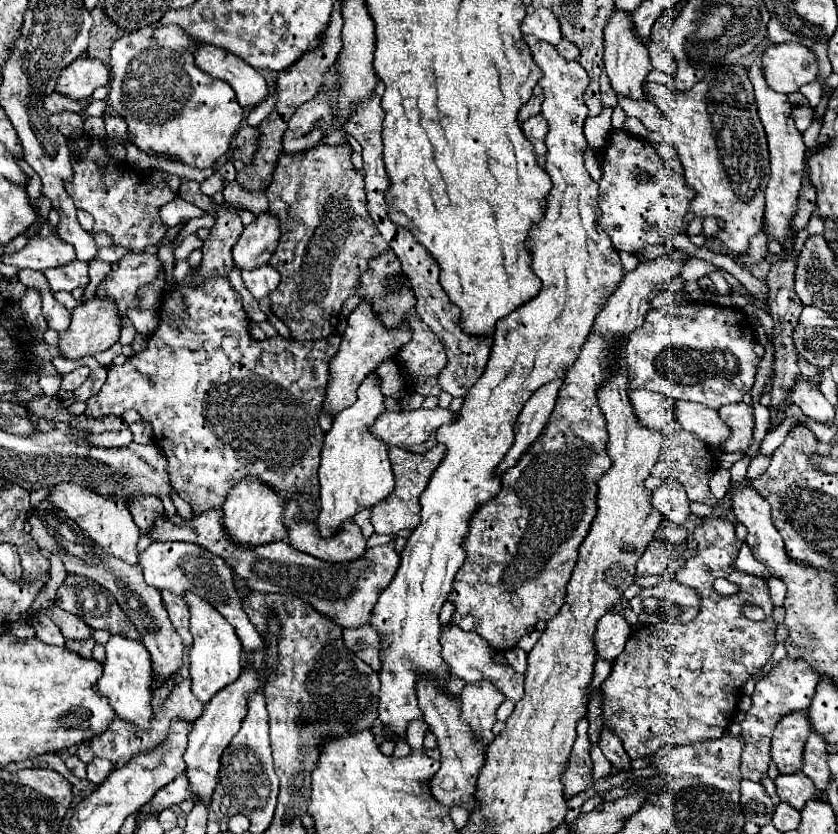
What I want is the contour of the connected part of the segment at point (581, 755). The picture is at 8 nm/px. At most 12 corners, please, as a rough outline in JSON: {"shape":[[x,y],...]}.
{"shape":[[587,718],[577,724],[577,740],[561,782],[567,796],[591,786]]}

